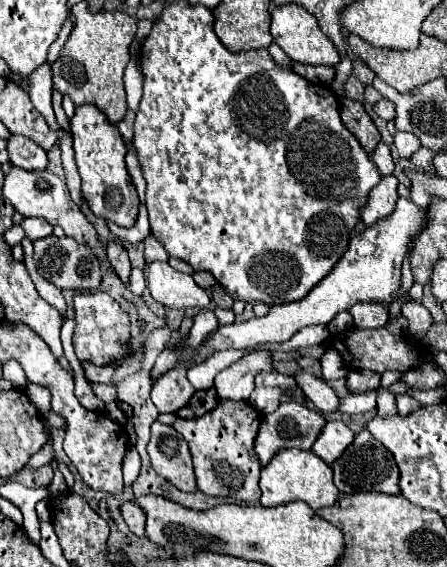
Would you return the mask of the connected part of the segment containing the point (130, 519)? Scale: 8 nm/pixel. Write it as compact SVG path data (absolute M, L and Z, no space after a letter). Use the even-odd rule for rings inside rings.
M125 502L121 506L121 516L133 534L141 534L141 536L145 534L145 526L143 526L145 516L143 516L143 510L139 510L139 506L135 506L135 502Z

